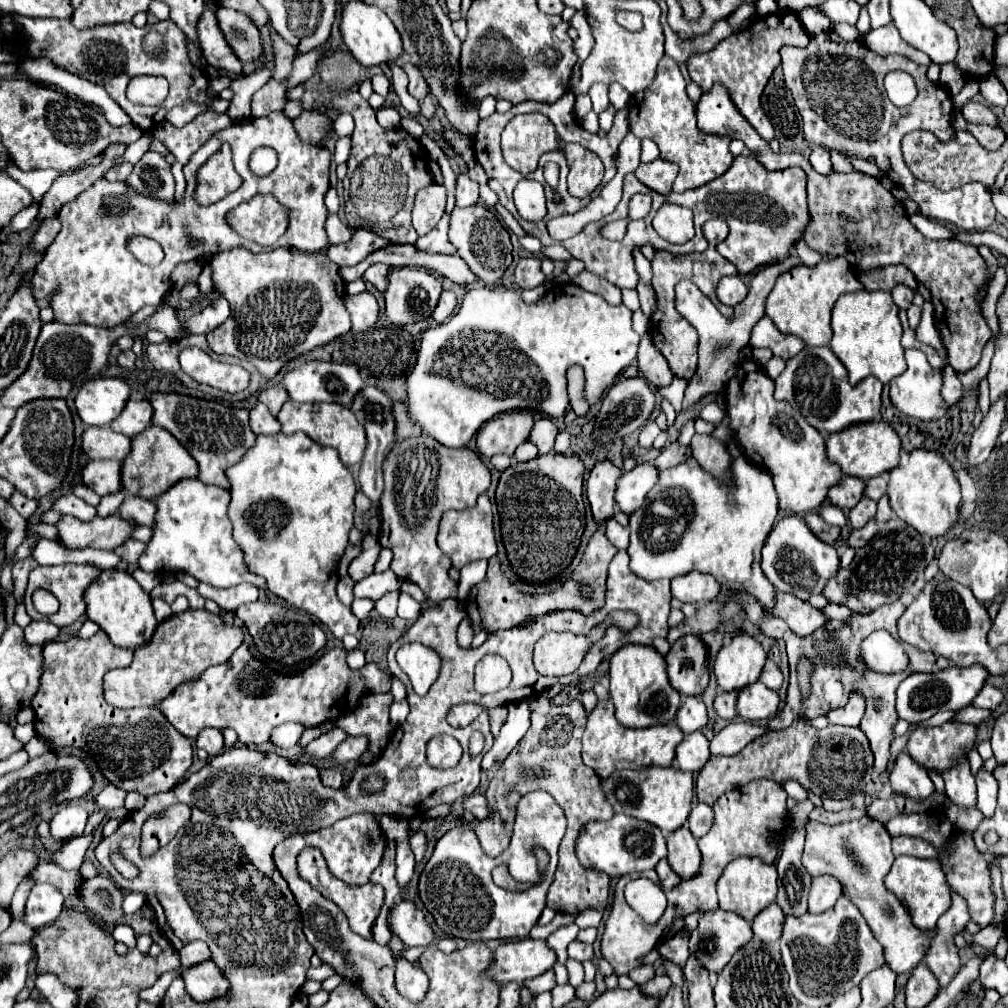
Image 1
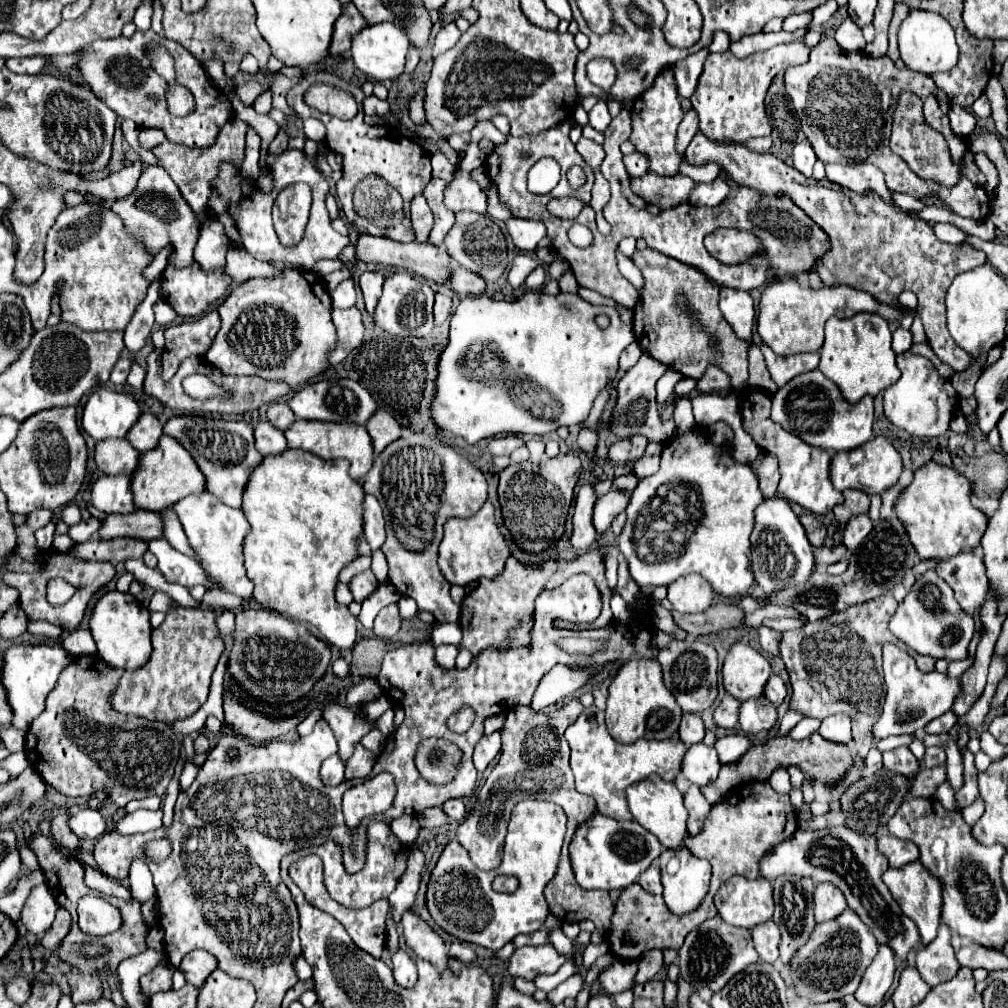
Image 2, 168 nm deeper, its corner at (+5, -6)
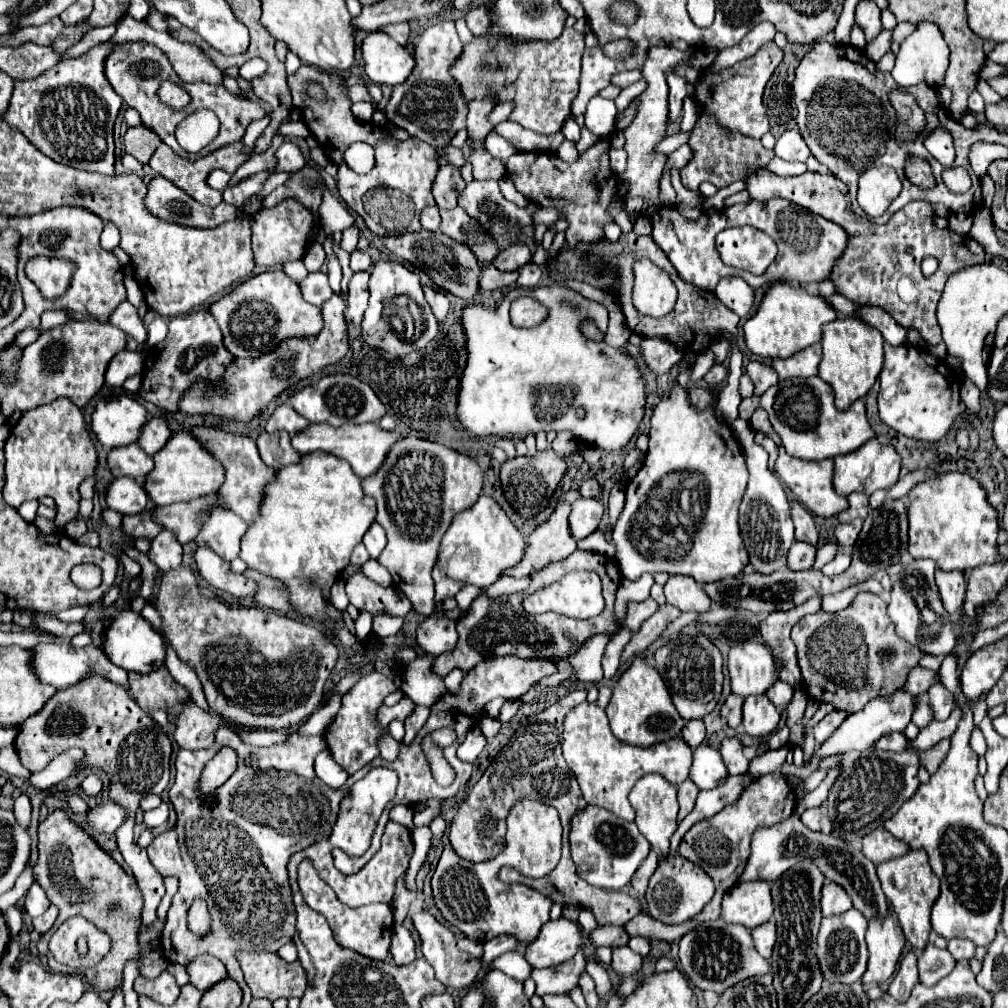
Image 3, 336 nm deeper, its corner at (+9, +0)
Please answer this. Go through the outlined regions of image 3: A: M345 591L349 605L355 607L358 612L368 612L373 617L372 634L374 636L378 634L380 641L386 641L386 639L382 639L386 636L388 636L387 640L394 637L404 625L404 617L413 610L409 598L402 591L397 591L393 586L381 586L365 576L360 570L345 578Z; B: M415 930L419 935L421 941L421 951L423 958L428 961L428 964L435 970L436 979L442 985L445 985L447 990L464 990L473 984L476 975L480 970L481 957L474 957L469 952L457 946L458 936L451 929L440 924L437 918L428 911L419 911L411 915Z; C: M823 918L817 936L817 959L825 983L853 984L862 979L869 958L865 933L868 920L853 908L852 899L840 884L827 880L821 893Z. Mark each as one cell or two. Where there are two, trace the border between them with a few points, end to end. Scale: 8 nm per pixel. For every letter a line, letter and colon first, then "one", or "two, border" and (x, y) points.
A: two, border (373, 617), (380, 613), (403, 617)
B: one
C: two, border (852, 908), (850, 907), (839, 914), (823, 917)

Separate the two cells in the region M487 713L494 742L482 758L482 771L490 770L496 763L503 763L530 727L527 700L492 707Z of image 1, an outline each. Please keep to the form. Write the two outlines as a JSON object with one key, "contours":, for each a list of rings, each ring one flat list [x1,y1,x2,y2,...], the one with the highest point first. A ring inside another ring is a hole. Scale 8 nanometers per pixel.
{"contours":[[[527,700,509,703,508,716,499,735,494,737,493,747,482,758,482,771,488,771,496,763,503,763,513,748,517,747,530,727,530,708]],[[506,705,492,707,487,713,490,722,490,732,492,736,497,737,502,725,505,724,506,716,508,716,508,707]]]}

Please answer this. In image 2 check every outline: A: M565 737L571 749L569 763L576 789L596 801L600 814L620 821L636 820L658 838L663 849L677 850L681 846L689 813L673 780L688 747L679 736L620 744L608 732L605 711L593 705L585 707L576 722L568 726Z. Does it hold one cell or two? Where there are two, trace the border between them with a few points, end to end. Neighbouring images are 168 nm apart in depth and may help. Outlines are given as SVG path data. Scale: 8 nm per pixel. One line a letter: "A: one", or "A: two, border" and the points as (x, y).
A: two, border (672, 781), (665, 780), (654, 772), (631, 783), (624, 790), (624, 797), (633, 818)

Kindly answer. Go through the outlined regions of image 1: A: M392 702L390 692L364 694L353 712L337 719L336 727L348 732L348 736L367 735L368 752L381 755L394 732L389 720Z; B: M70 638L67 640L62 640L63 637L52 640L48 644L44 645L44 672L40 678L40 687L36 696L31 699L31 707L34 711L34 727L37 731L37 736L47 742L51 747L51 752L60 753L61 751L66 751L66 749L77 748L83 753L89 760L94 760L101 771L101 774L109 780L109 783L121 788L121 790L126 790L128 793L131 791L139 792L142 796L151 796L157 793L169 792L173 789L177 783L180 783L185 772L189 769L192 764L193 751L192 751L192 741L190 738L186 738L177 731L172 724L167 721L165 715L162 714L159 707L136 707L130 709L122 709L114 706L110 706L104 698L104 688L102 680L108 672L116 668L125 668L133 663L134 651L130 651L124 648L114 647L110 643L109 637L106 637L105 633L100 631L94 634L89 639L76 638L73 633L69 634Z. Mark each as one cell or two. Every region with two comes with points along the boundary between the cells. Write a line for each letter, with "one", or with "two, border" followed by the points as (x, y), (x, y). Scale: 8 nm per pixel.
A: one
B: one

